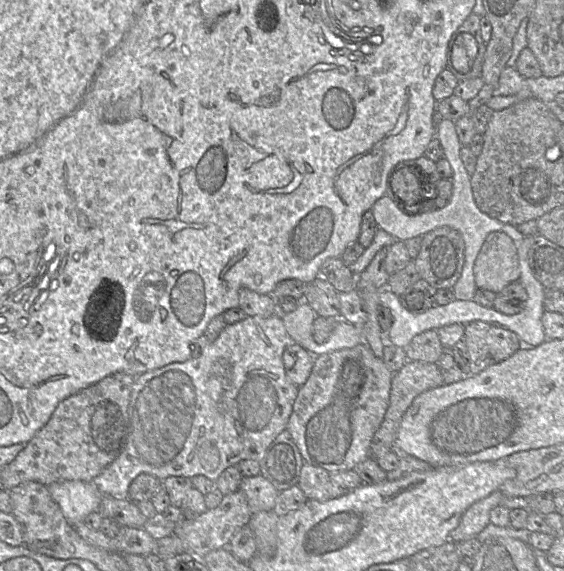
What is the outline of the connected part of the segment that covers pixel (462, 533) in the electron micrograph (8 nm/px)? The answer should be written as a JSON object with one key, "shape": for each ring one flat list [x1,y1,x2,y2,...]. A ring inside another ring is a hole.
{"shape":[[499,490,475,502,462,515,459,525,450,533,449,541,455,543,477,537,490,522,490,512,503,505,509,510,528,509,526,497,506,497]]}

